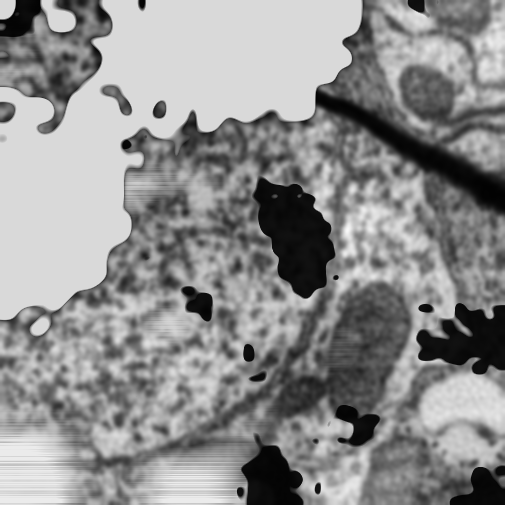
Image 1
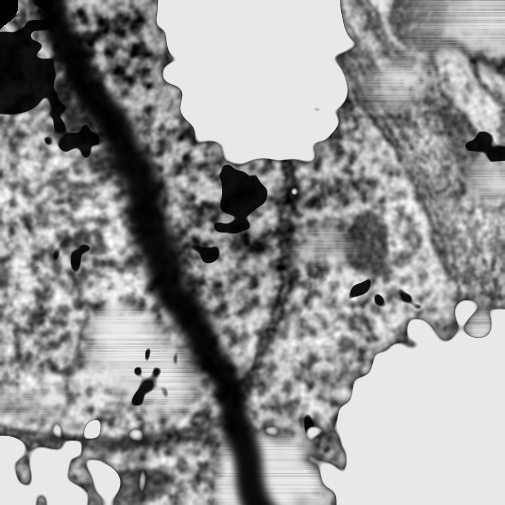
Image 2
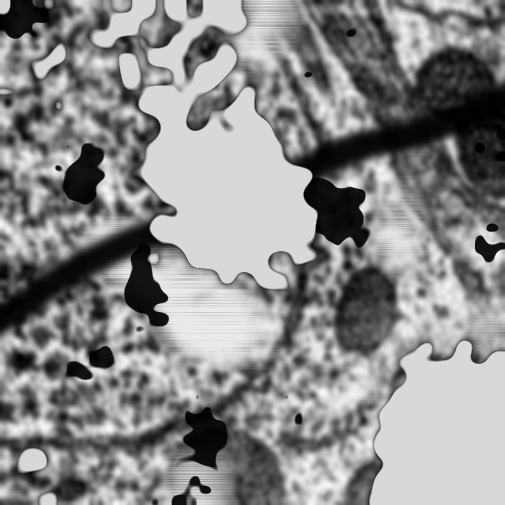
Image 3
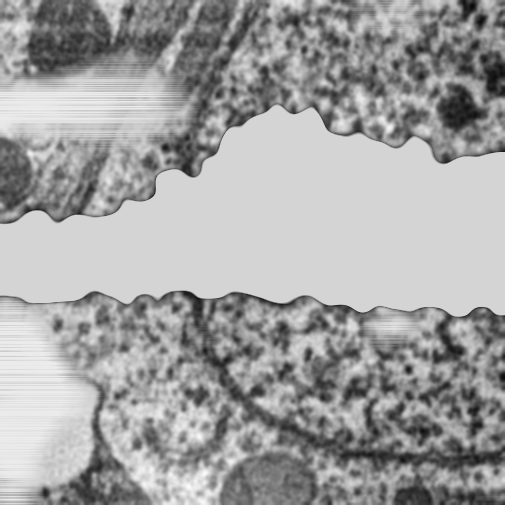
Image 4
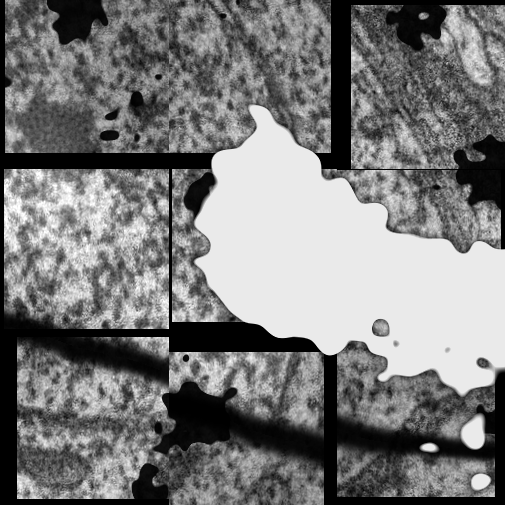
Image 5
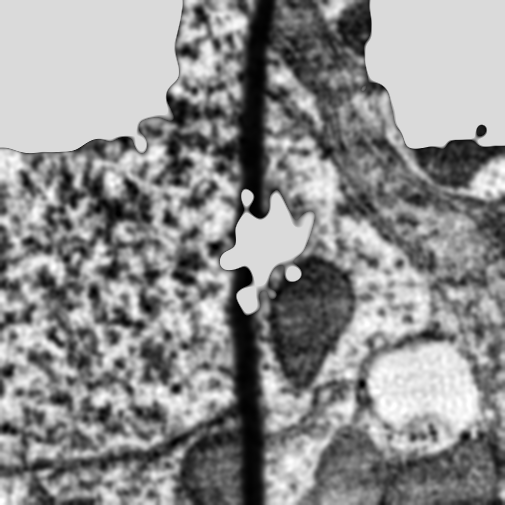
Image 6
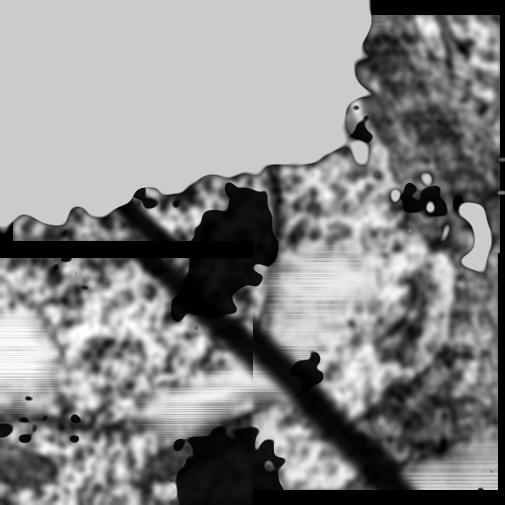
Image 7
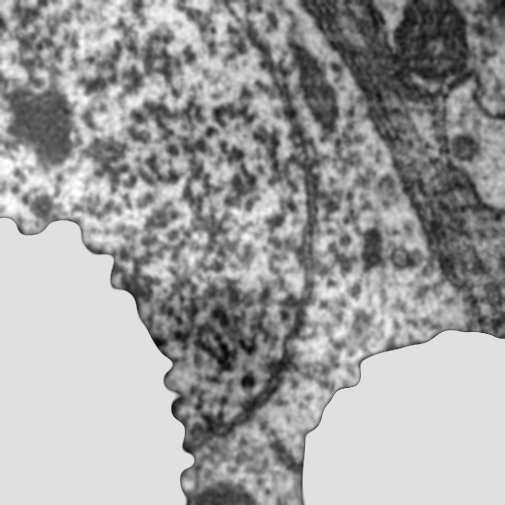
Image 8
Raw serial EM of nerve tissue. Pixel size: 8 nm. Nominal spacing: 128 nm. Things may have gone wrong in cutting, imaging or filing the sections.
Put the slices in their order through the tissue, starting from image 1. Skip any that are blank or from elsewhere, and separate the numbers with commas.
1, 6, 3, 4, 8, 2, 5, 7

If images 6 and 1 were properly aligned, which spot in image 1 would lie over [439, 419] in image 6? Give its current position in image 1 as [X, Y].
[481, 440]

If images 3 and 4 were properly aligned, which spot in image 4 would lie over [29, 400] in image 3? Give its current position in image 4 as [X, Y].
[463, 425]

